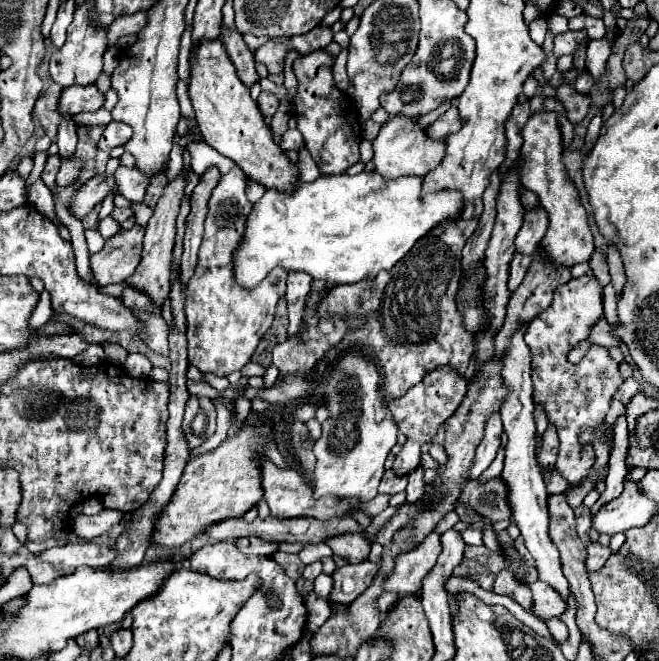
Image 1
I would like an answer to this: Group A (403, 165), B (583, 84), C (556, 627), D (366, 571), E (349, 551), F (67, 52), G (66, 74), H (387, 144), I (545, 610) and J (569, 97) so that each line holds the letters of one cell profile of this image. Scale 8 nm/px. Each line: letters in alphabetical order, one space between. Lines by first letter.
A H
B
C
D
E
F G
I
J

